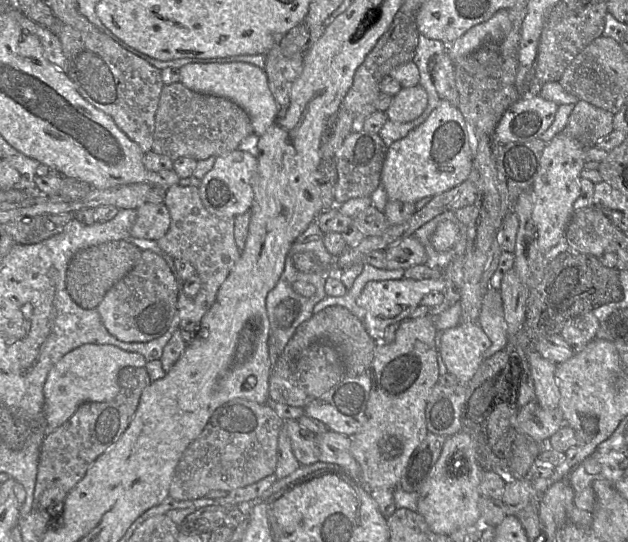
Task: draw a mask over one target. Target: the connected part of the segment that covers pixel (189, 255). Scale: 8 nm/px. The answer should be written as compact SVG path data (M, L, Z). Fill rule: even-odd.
M173 185L166 190L165 205L170 214L170 226L167 233L157 240L160 249L173 259L183 259L190 262L198 274L201 286L197 295L193 298L193 306L181 320L179 329L186 344L191 342L197 335L203 316L216 300L218 290L225 281L230 271L240 258L240 251L234 239L234 218L221 218L209 213L202 204L199 188L195 186Z

